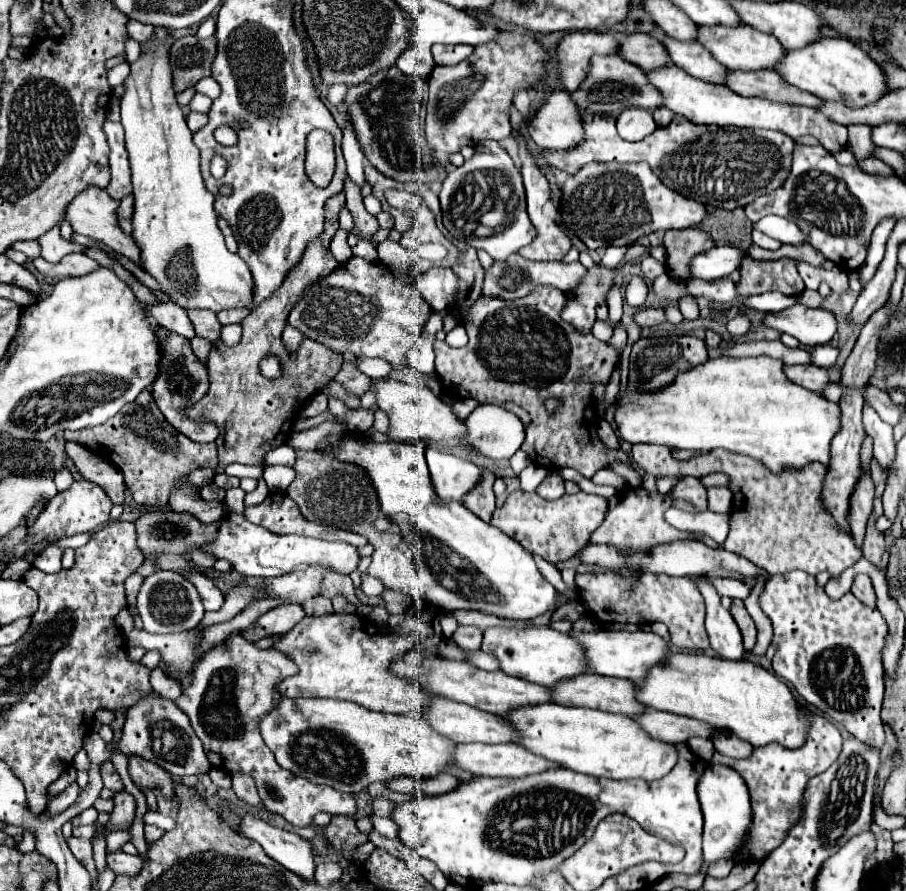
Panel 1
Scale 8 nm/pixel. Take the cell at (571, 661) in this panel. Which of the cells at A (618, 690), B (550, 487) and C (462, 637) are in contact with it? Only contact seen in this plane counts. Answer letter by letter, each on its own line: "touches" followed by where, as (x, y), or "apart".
A: touches (569, 679)
B: apart
C: touches (481, 641)

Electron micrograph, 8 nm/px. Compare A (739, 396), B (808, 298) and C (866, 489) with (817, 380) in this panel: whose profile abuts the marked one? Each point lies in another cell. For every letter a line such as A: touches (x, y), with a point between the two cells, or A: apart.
A: touches (798, 384)
B: apart
C: apart

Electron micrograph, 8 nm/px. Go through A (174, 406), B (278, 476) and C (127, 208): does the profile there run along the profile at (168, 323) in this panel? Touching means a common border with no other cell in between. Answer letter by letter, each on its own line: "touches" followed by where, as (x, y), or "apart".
A: touches (174, 332)
B: apart
C: apart

